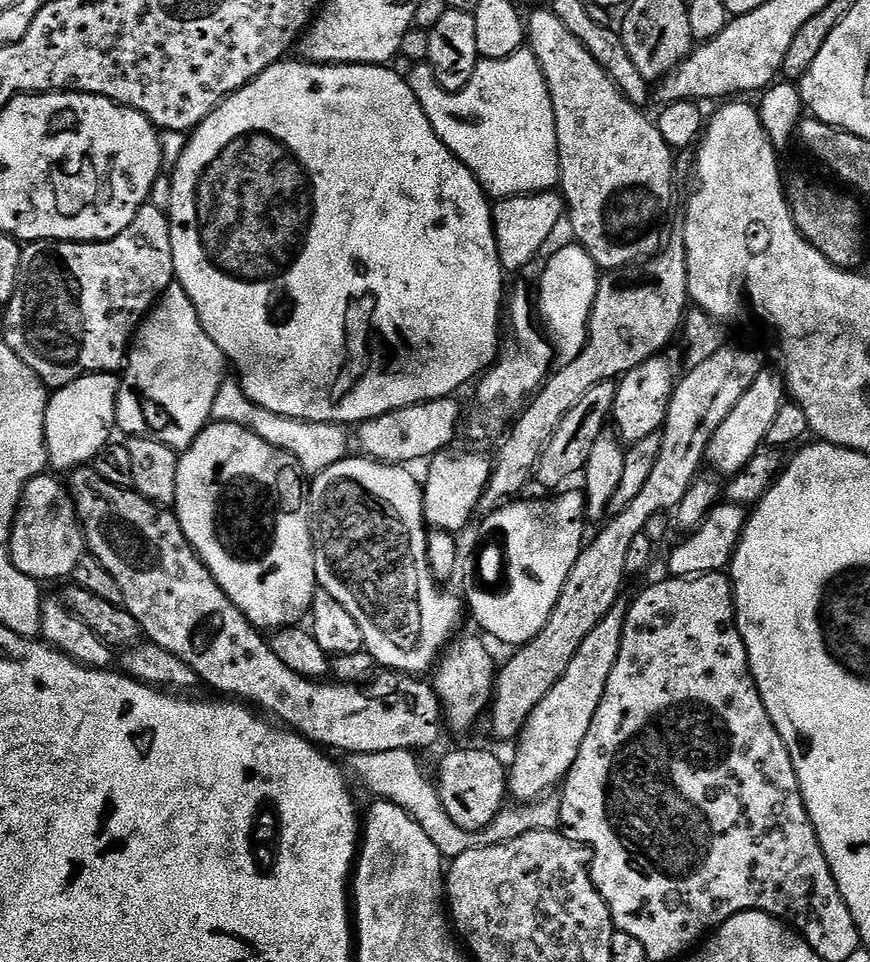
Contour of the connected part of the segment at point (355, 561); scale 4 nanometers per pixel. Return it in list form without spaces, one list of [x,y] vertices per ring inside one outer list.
[[[345,458],[338,461],[334,466],[330,466],[326,471],[319,473],[316,480],[311,481],[310,491],[306,500],[310,505],[310,519],[312,521],[312,545],[314,546],[314,566],[316,567],[317,585],[330,594],[330,598],[335,598],[337,602],[342,602],[346,606],[350,618],[358,622],[358,627],[362,629],[364,639],[364,651],[369,652],[381,669],[405,674],[424,674],[424,671],[431,669],[433,665],[441,659],[442,653],[448,648],[450,641],[457,635],[456,627],[460,624],[460,608],[462,612],[462,600],[456,596],[451,596],[448,592],[443,592],[435,574],[428,565],[428,551],[426,542],[428,541],[429,529],[424,522],[424,490],[419,479],[411,476],[407,467],[398,464],[379,464],[377,460],[367,458]]]

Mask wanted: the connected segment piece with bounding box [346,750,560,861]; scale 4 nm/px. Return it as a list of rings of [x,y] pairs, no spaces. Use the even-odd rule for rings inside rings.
[[[382,750],[378,754],[352,754],[347,757],[346,768],[353,777],[360,779],[364,788],[373,792],[373,797],[389,800],[394,806],[406,810],[434,846],[438,846],[441,857],[449,861],[466,854],[466,850],[478,850],[482,846],[498,846],[502,842],[513,842],[528,831],[550,831],[560,828],[560,802],[556,798],[541,798],[531,804],[501,807],[500,811],[485,828],[477,832],[462,830],[450,818],[450,814],[440,805],[440,793],[437,785],[428,781],[426,773],[420,769],[420,760],[412,750]]]

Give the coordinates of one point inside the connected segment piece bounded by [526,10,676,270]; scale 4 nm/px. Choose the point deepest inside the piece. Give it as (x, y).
(616, 176)

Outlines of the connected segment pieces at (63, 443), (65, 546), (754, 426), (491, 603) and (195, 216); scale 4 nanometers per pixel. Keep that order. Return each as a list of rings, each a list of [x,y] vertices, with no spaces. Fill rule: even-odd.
[[[95,372],[93,376],[83,376],[67,384],[65,388],[57,388],[51,393],[46,410],[44,437],[48,443],[48,458],[51,467],[57,473],[71,473],[73,470],[87,465],[113,439],[112,432],[116,428],[116,390],[118,380],[115,375],[106,372]]]
[[[55,475],[35,476],[24,487],[16,516],[12,519],[12,537],[8,551],[12,553],[14,566],[22,570],[31,580],[60,580],[71,577],[74,566],[78,566],[81,556],[85,555],[84,527],[76,513],[71,491],[55,480]]]
[[[768,370],[760,371],[750,390],[746,390],[746,394],[738,398],[738,406],[734,406],[734,410],[726,414],[726,422],[722,422],[718,430],[714,430],[708,443],[707,463],[712,463],[717,468],[713,469],[721,477],[738,474],[742,466],[746,466],[750,458],[754,458],[754,454],[765,447],[770,426],[774,426],[774,418],[778,418],[778,410],[782,410],[785,402],[786,385],[783,379],[779,375],[771,376]]]
[[[583,491],[563,492],[549,495],[552,496],[549,500],[520,498],[483,517],[488,528],[504,528],[504,536],[508,536],[508,556],[512,556],[512,588],[508,588],[504,596],[492,596],[487,592],[484,600],[476,600],[476,609],[470,613],[471,619],[476,620],[477,626],[481,628],[479,631],[485,637],[493,636],[504,644],[523,646],[530,643],[546,626],[558,602],[558,594],[562,594],[562,586],[566,586],[566,578],[570,578],[570,570],[574,570],[574,562],[578,562],[578,554],[586,543],[586,505]]]
[[[285,58],[279,64],[270,65],[265,72],[258,74],[258,78],[254,78],[249,84],[242,86],[242,90],[238,90],[233,96],[227,96],[197,128],[192,129],[187,137],[187,144],[182,150],[182,156],[178,159],[176,168],[170,172],[172,197],[167,214],[170,222],[170,242],[174,250],[175,283],[180,284],[182,290],[186,290],[186,294],[190,294],[190,302],[194,302],[194,310],[198,310],[198,318],[202,322],[206,334],[210,334],[210,338],[216,343],[218,350],[222,350],[227,363],[231,367],[232,364],[236,367],[237,374],[235,373],[235,375],[238,377],[240,389],[246,394],[246,398],[250,398],[250,402],[258,402],[258,406],[262,406],[266,410],[274,410],[274,414],[319,424],[355,426],[364,420],[378,418],[382,414],[390,414],[390,410],[402,410],[402,406],[414,406],[427,400],[440,400],[444,396],[452,396],[463,384],[470,383],[469,385],[471,385],[498,359],[496,347],[500,344],[500,316],[502,320],[502,305],[506,300],[506,291],[504,292],[506,273],[500,262],[499,248],[496,245],[493,205],[478,177],[440,141],[438,134],[434,134],[434,126],[430,126],[430,118],[426,118],[418,98],[414,98],[414,90],[410,90],[407,80],[394,74],[391,66],[382,64],[310,64],[300,58],[292,59]]]

